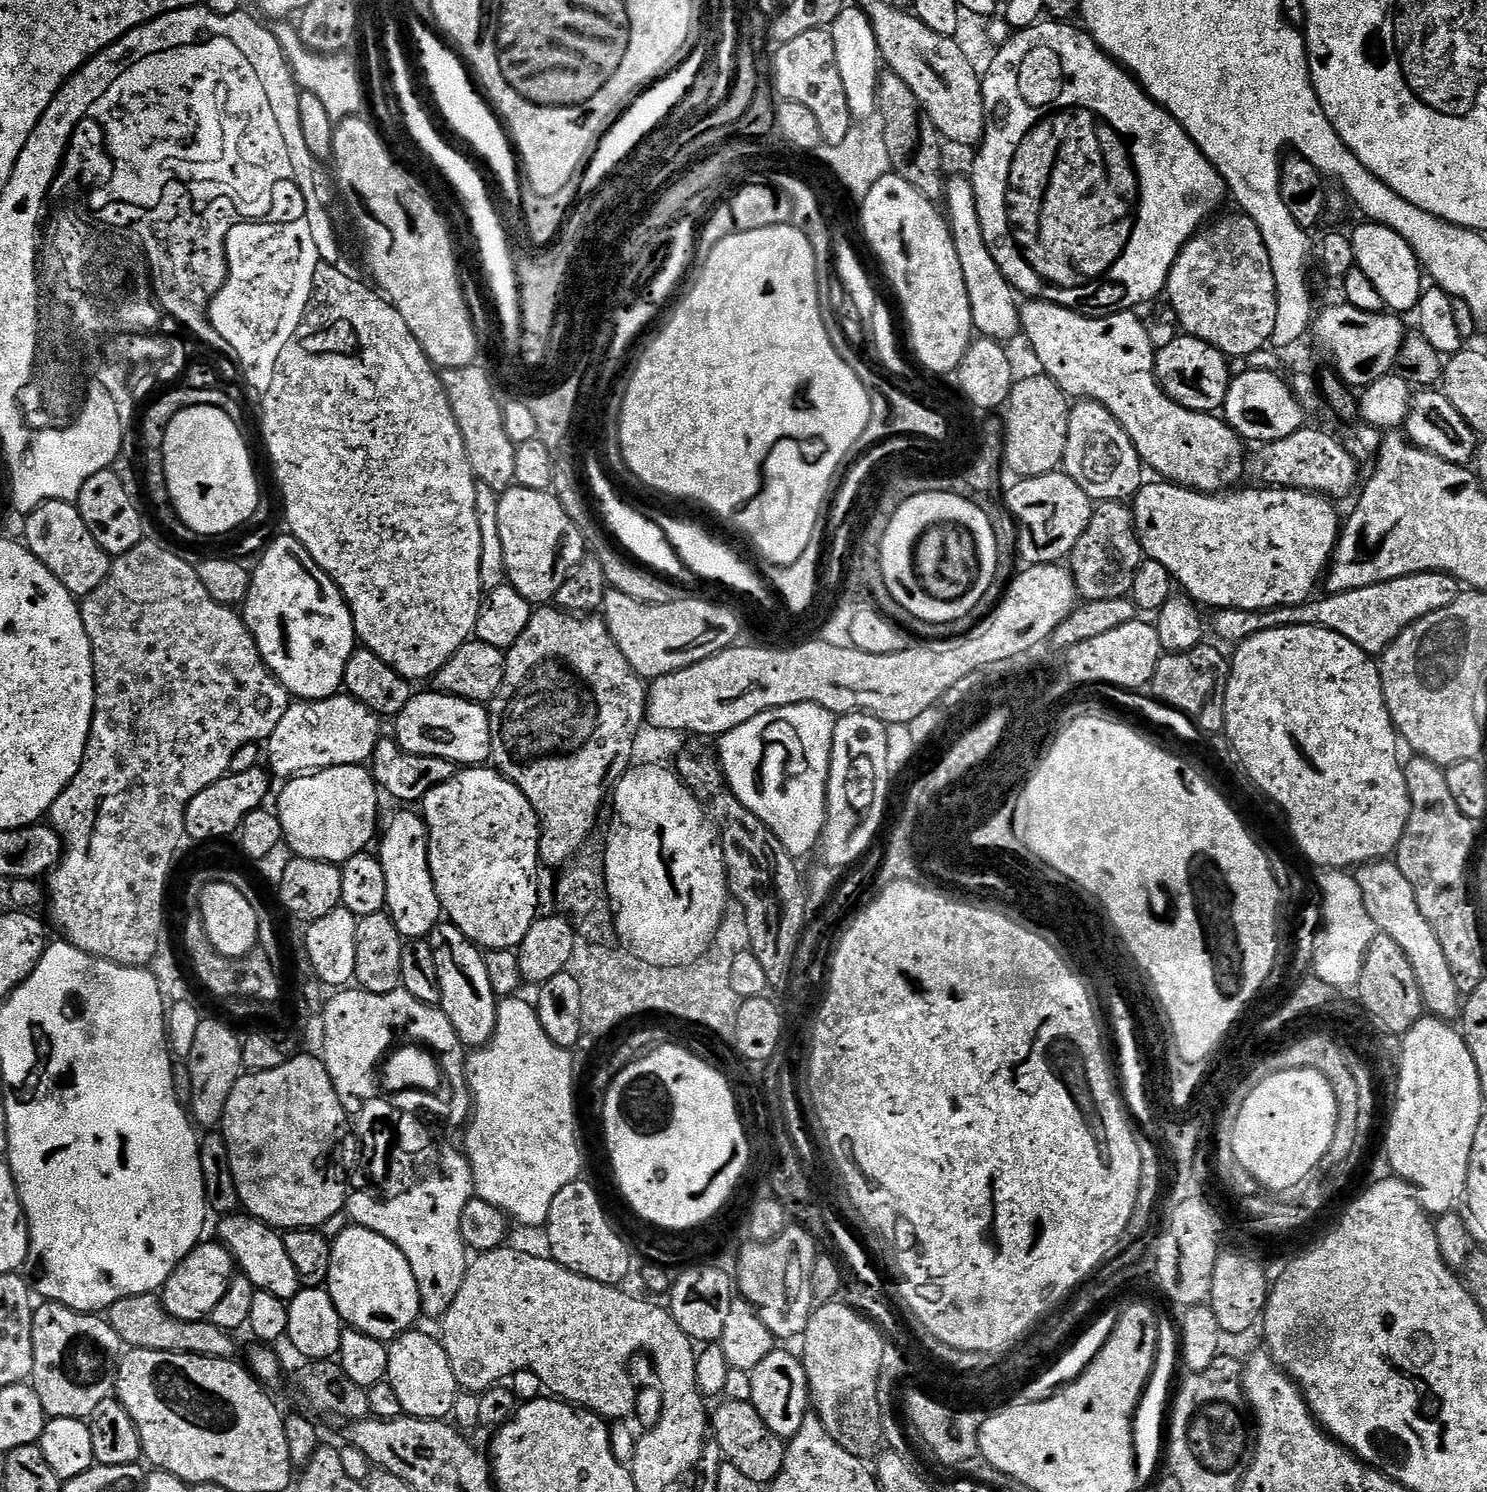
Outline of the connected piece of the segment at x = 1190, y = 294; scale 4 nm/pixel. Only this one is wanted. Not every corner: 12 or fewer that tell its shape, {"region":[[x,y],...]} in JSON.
{"region":[[1213,219],[1166,297],[1229,358],[1269,347],[1278,294],[1262,230]]}

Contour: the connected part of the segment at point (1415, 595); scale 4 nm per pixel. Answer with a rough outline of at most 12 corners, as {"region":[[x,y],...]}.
{"region":[[1445,572],[1270,610],[1221,608],[1217,641],[1314,626],[1379,658],[1462,585]]}

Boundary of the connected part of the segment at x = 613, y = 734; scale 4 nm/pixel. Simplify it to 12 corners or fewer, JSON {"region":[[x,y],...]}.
{"region":[[603,615],[507,649],[491,763],[559,870],[633,763],[646,684]]}

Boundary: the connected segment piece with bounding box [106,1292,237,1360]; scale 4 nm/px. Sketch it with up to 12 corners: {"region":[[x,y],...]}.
{"region":[[159,1295],[106,1310],[121,1345],[231,1360],[233,1333],[179,1320]]}

